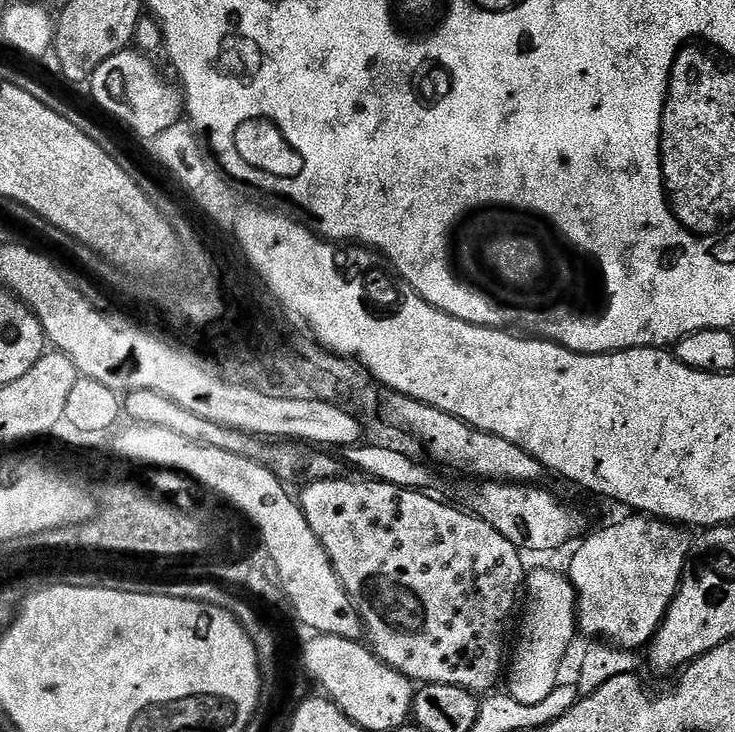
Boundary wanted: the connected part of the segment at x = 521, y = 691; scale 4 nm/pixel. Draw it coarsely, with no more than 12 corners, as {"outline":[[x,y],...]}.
{"outline":[[569,577],[526,580],[528,613],[506,692],[537,707],[578,636]]}

